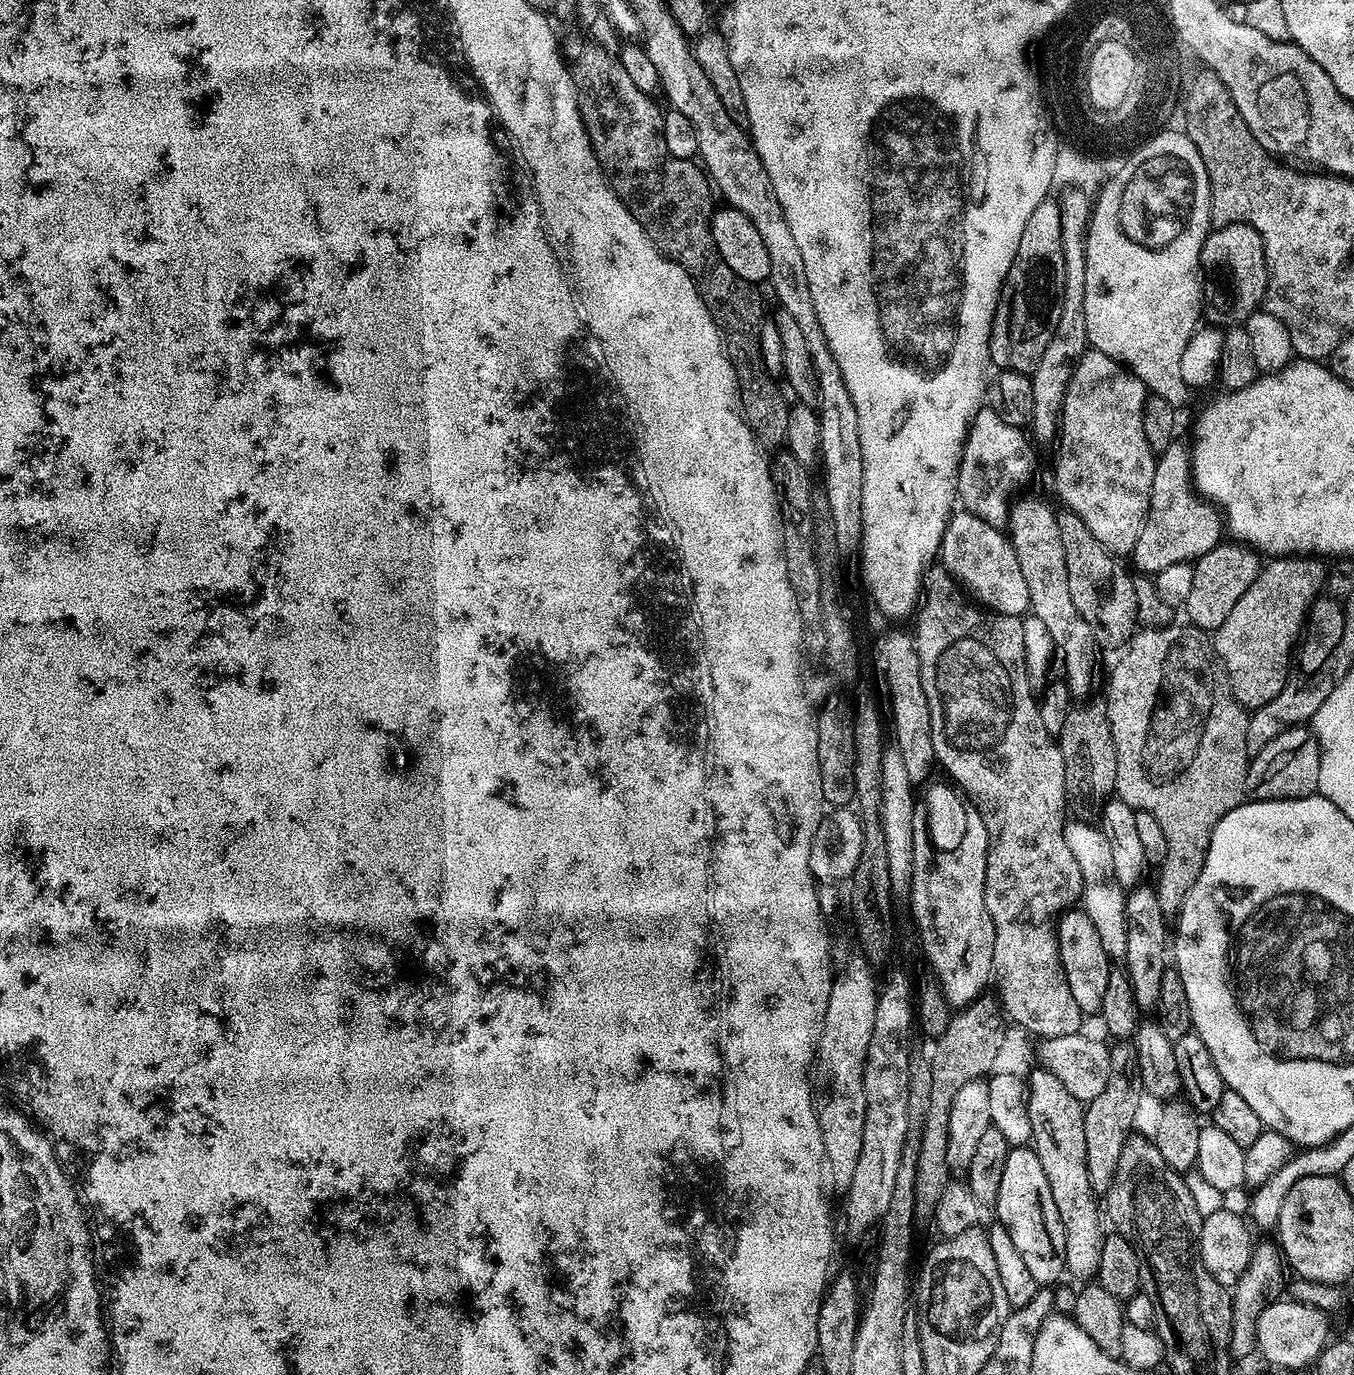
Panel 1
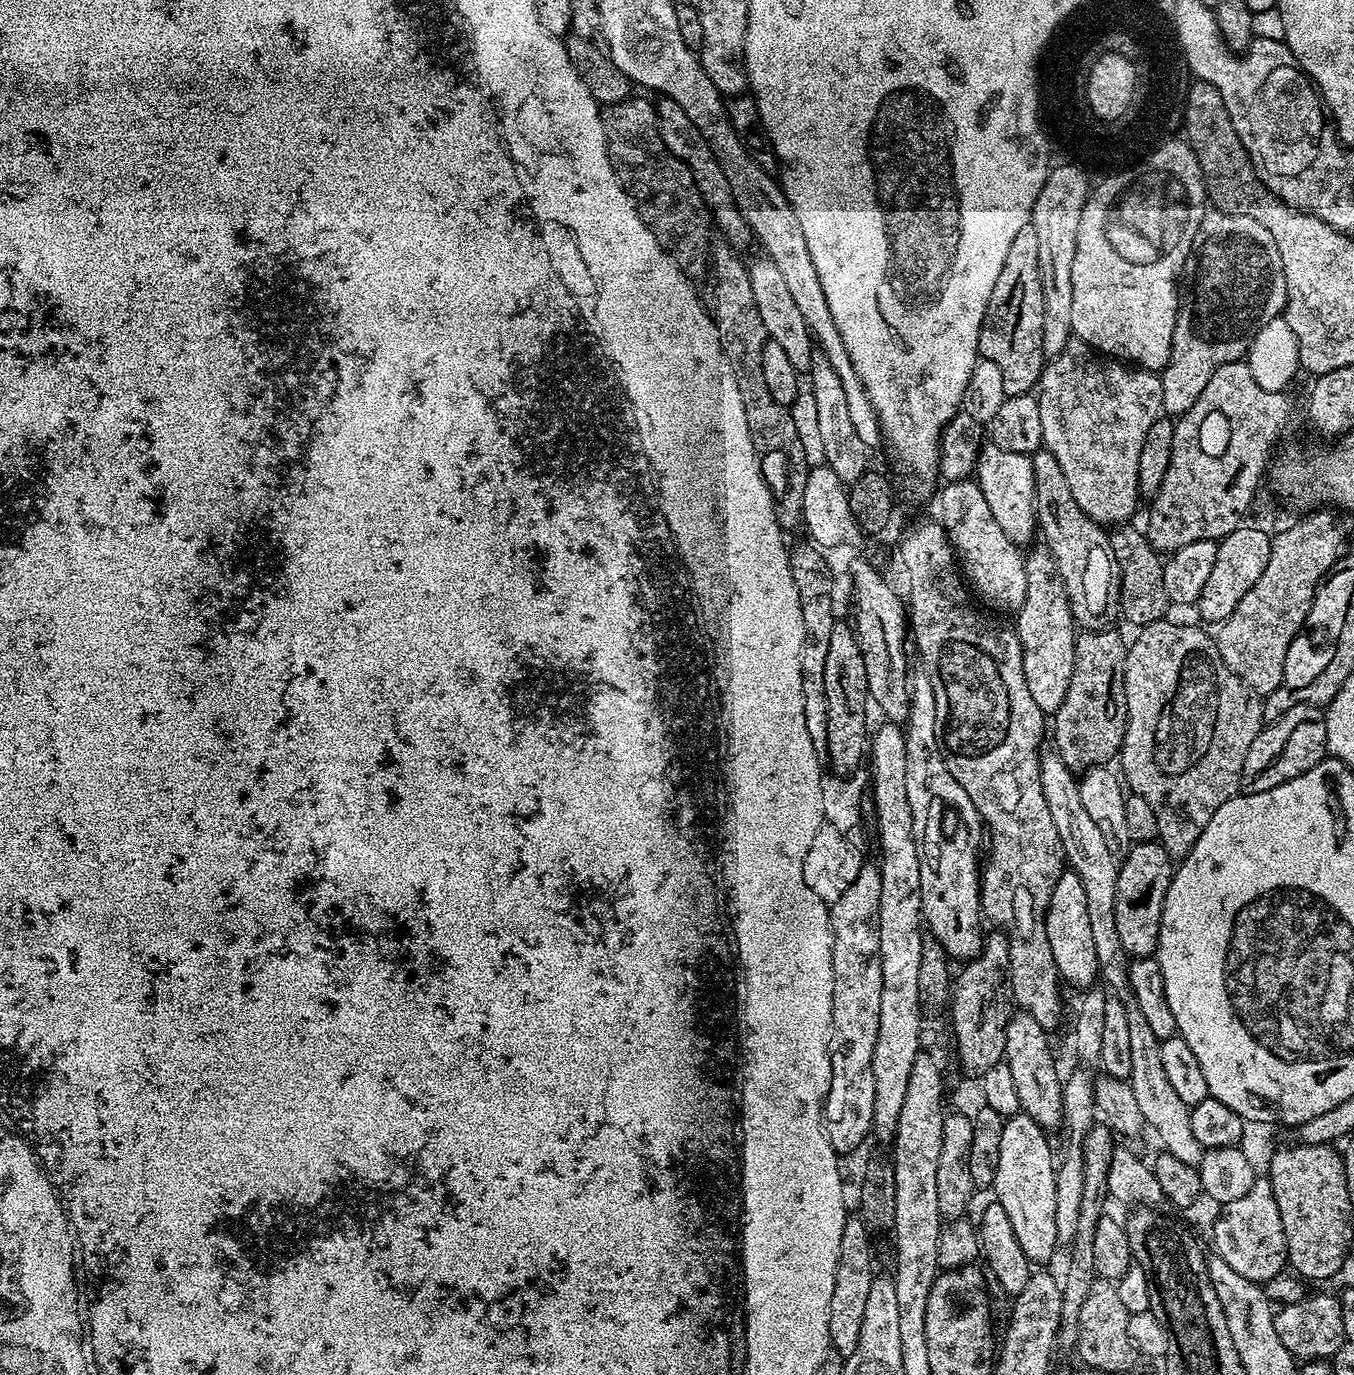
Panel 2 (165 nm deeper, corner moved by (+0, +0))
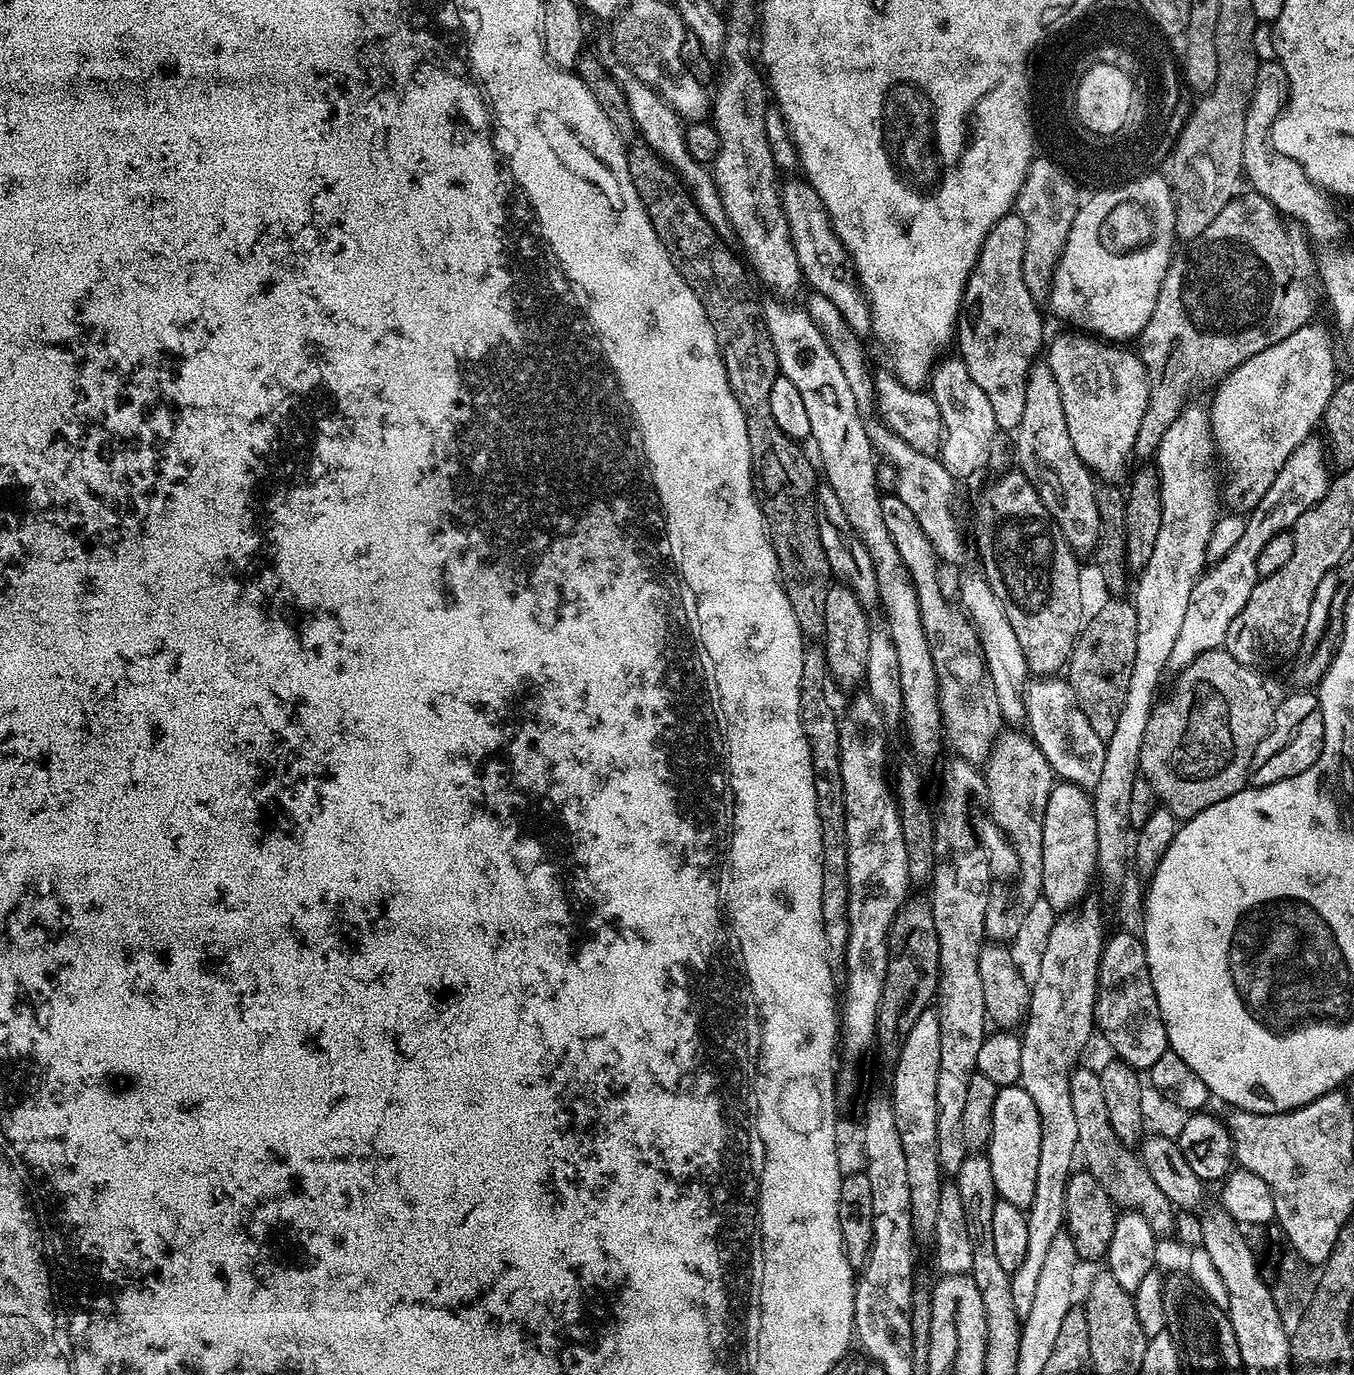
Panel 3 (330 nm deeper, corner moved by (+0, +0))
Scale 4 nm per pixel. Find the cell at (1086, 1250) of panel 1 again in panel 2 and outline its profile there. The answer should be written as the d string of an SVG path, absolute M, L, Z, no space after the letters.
M1013 1011L1006 1026L1006 1046L1004 1060L1010 1068L1014 1086L1017 1088L1019 1111L1026 1113L1038 1126L1045 1130L1059 1129L1064 1123L1064 1080L1062 1072L1056 1069L1056 1060L1052 1057L1052 1044L1048 1041L1049 1029L1038 1026L1030 1014Z

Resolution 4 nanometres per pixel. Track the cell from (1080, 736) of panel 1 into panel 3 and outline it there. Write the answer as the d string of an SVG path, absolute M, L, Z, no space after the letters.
M1108 598L1108 601L1087 617L1080 637L1072 648L1066 665L1066 679L1076 696L1086 722L1105 742L1114 734L1122 702L1126 702L1126 686L1130 686L1130 670L1134 670L1134 654L1138 650L1138 614L1128 598Z

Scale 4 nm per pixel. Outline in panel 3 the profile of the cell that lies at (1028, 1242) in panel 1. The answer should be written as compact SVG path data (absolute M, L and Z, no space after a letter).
M1019 1086L1001 1087L994 1098L994 1130L990 1134L990 1142L986 1149L999 1199L1025 1210L1032 1205L1034 1186L1038 1183L1038 1150L1042 1150L1042 1126L1030 1094L1026 1094L1026 1090Z

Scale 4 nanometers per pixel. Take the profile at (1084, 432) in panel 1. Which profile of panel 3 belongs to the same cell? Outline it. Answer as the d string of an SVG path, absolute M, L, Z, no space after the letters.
M1080 330L1064 331L1068 332L1054 337L1052 345L1051 340L1047 345L1046 362L1054 374L1054 382L1058 384L1062 410L1066 410L1066 430L1070 430L1070 442L1074 442L1074 450L1078 458L1082 458L1089 472L1104 482L1119 481L1128 459L1133 459L1136 451L1138 425L1142 423L1142 414L1146 414L1150 398L1146 366L1139 355L1133 349L1131 352L1128 346L1121 346L1119 343L1109 342Z

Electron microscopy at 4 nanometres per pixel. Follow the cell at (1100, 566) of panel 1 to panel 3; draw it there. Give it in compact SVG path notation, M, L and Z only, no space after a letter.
M1037 362L1028 371L1026 406L1022 409L1022 422L1018 422L1014 436L1015 467L1034 485L1042 506L1046 506L1054 517L1073 552L1091 553L1100 537L1098 506L1094 503L1097 481L1082 458L1078 458L1074 442L1070 442L1066 410L1062 410L1058 384L1054 382L1054 374L1047 362Z

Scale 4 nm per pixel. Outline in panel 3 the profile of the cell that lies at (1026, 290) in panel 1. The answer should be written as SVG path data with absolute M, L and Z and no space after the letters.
M1009 214L994 222L964 287L962 320L968 323L968 328L960 326L954 332L955 343L960 343L958 356L964 361L967 379L982 386L982 394L986 394L986 402L990 402L994 422L1000 430L1014 430L1022 422L1028 371L1037 363L1039 356L1036 355L1039 352L1041 355L1045 343L1044 320L1022 278L1022 254L1026 254L1026 222L1018 214Z

